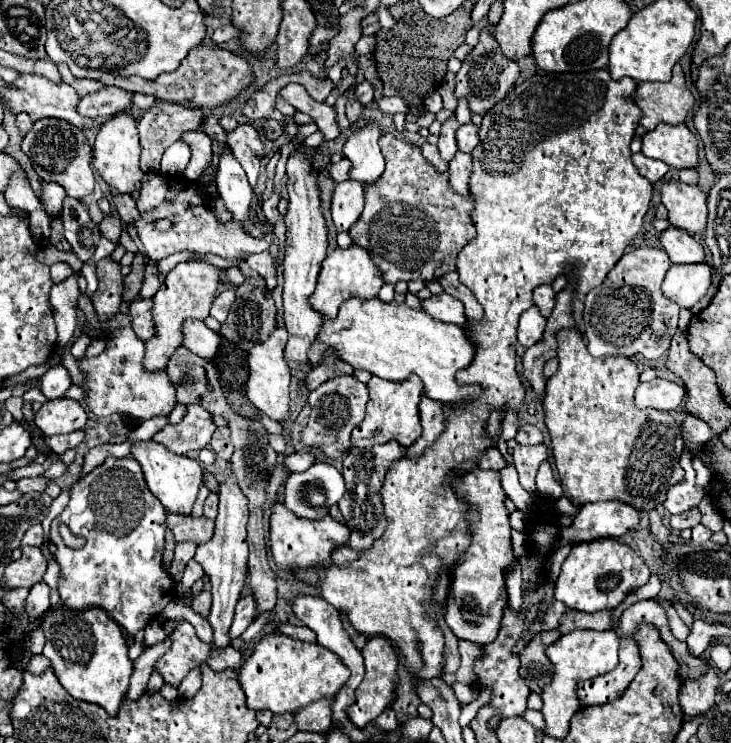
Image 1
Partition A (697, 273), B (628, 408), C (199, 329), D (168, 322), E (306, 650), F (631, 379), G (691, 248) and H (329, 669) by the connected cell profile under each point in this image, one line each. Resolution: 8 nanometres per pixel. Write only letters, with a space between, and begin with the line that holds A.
A
B F
C
D
E H
G

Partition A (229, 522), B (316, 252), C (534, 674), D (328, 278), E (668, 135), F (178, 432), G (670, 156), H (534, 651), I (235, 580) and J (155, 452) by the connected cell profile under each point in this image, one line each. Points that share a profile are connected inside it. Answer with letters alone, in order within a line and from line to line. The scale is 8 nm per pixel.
A I
B
C H
D
E G
F
J

